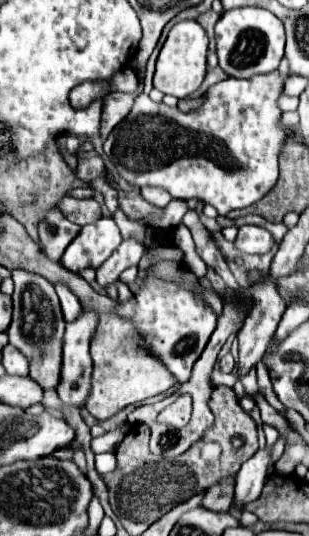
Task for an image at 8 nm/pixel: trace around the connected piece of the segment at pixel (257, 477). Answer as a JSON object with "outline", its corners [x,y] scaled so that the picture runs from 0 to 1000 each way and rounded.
{"outline":[[[906,810],[880,832],[835,840],[816,854],[803,854],[783,866],[783,873],[764,888],[764,914],[757,914],[757,933],[770,940],[816,937],[841,925],[867,873],[906,858],[919,836],[926,836],[926,813]]]}

